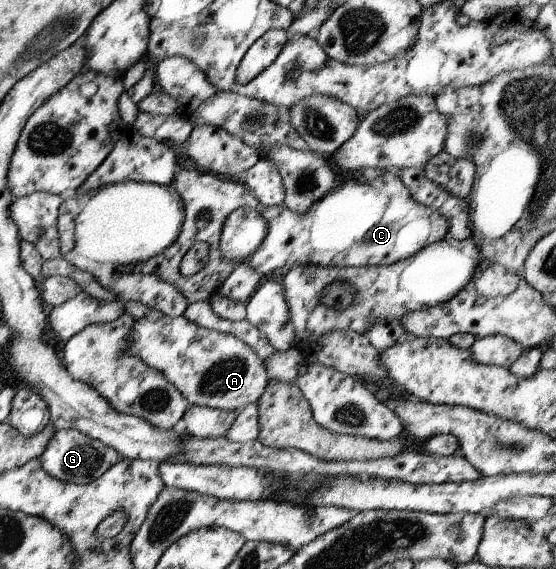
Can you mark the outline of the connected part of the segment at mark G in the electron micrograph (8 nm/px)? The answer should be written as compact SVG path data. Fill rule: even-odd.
M60 429L48 444L48 449L39 459L44 470L64 483L88 484L100 479L112 467L120 463L120 454L115 449L94 440L79 430Z

